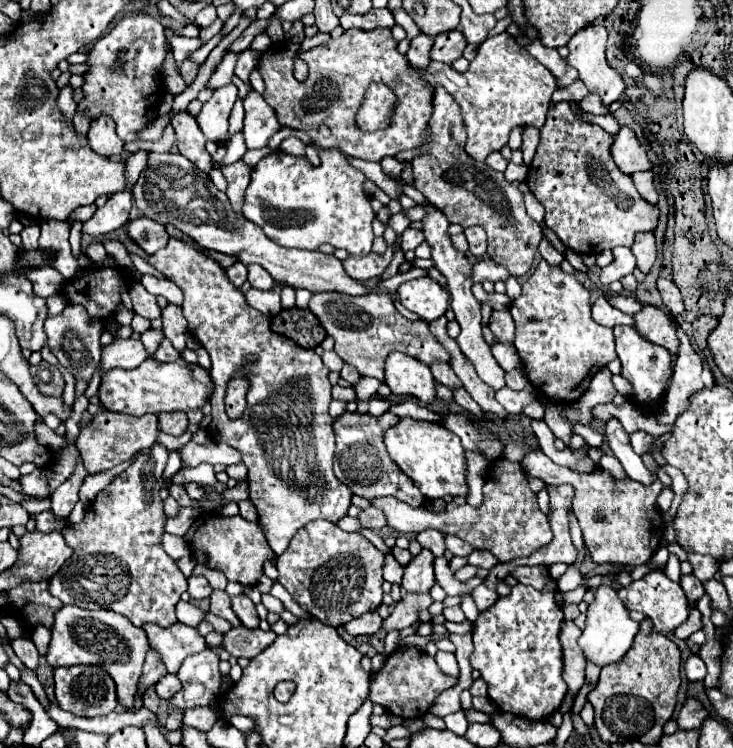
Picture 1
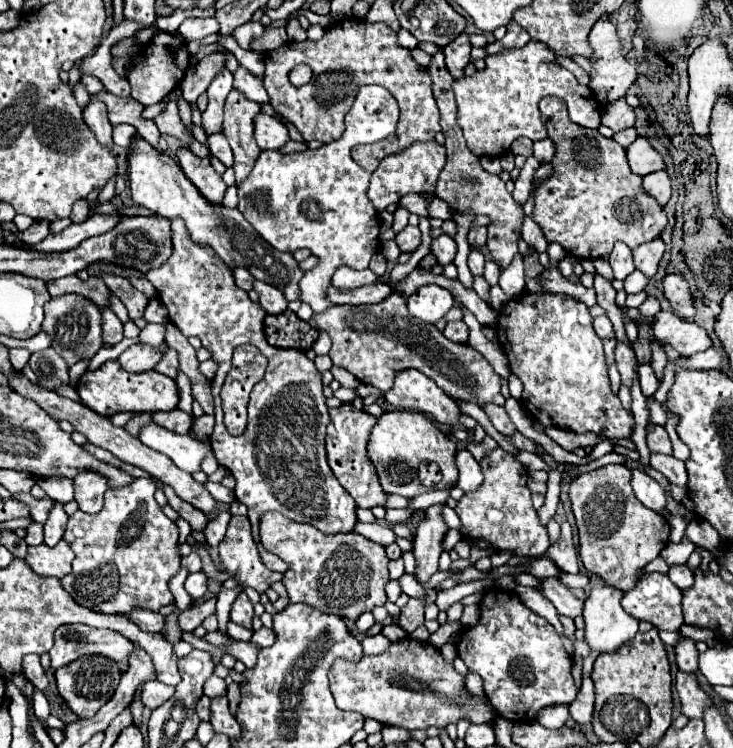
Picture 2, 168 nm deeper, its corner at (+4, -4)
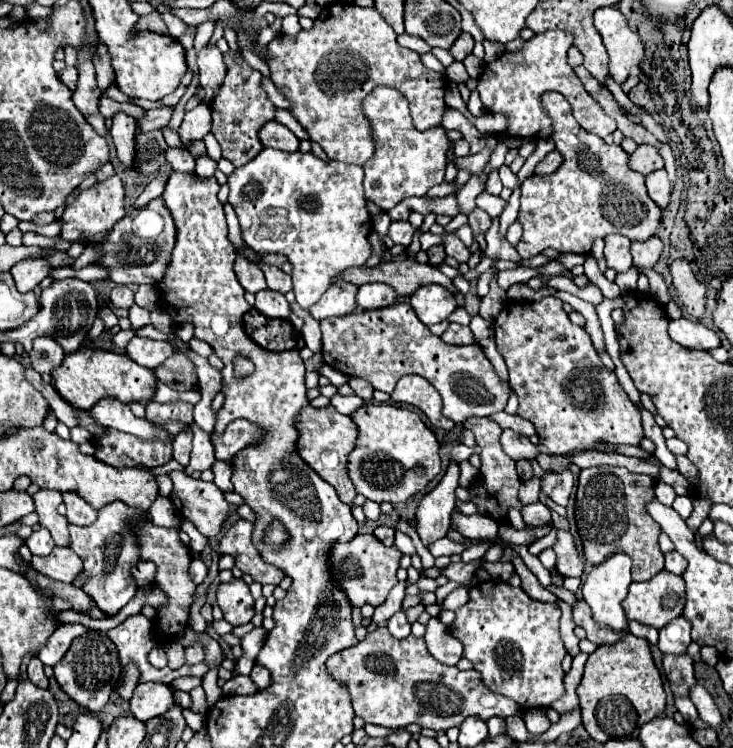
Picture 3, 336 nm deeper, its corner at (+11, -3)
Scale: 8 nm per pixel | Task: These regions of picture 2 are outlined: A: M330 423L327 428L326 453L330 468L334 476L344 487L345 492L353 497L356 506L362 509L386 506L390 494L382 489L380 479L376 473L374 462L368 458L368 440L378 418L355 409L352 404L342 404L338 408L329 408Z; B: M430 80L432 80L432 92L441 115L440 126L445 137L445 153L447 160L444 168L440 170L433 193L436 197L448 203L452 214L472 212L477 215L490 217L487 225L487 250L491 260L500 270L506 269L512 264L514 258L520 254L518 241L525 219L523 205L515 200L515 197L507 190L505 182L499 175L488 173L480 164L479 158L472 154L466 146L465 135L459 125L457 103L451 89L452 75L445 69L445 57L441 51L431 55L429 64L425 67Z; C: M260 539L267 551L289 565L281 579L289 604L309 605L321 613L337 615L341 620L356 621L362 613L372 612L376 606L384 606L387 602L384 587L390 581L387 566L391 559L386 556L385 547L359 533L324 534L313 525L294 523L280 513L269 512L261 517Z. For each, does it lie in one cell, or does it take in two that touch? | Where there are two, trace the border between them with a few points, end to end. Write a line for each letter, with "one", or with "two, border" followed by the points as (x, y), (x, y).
A: one
B: one
C: one

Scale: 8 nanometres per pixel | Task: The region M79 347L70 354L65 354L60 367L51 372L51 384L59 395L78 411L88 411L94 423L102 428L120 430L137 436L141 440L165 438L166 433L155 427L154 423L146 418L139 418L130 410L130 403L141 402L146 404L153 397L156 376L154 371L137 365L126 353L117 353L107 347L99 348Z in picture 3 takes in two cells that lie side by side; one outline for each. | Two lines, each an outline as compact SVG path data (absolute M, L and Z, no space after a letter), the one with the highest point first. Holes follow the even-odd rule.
M79 347L70 354L65 354L60 367L51 372L51 384L59 395L78 411L88 411L97 401L105 397L116 397L124 404L141 402L146 404L153 397L156 376L154 371L137 365L126 353L117 353L107 347L99 348Z
M105 397L97 401L93 408L88 410L94 423L102 428L120 430L137 436L141 440L165 438L166 433L155 427L154 423L146 418L139 418L130 410L130 404L124 404L116 397Z

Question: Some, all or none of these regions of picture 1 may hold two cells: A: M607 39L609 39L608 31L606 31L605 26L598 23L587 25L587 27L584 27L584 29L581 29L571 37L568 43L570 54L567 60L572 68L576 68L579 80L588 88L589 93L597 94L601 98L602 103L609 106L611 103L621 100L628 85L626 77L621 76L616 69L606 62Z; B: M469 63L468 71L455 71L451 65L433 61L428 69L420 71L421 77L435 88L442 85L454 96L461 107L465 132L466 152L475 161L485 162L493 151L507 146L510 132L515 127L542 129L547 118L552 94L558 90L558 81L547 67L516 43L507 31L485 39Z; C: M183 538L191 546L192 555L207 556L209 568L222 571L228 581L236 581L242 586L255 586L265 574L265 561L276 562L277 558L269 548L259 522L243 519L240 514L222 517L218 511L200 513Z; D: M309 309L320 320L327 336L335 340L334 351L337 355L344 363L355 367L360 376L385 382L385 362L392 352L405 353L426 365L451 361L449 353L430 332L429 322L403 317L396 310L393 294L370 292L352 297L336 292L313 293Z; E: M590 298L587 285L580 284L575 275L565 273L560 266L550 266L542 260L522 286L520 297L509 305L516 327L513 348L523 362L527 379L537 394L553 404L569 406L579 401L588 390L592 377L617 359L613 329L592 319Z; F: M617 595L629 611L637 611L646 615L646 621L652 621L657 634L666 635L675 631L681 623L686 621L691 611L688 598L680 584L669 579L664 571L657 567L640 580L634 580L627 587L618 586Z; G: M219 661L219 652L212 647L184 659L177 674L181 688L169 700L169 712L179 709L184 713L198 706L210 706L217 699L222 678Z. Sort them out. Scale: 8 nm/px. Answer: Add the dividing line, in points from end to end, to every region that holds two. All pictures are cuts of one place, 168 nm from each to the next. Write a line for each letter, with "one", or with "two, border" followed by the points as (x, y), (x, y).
A: one
B: one
C: one
D: one
E: one
F: one
G: one

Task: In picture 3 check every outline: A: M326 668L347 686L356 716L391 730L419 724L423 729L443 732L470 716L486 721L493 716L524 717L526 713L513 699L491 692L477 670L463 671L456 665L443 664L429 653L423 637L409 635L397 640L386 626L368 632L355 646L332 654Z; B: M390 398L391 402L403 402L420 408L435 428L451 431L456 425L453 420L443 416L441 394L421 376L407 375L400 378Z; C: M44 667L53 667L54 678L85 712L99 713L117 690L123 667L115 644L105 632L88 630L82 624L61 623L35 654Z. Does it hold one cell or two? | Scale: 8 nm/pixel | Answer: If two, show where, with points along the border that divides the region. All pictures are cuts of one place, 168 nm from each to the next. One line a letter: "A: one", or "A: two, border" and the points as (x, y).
A: one
B: one
C: two, border (88, 631), (79, 635), (71, 642), (54, 667)

